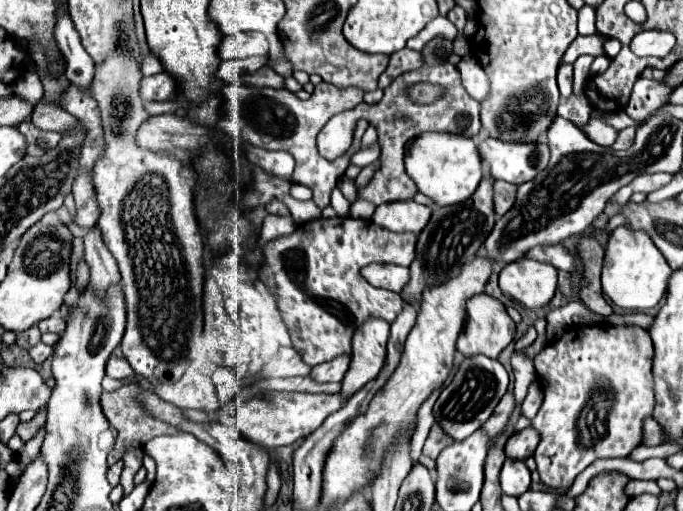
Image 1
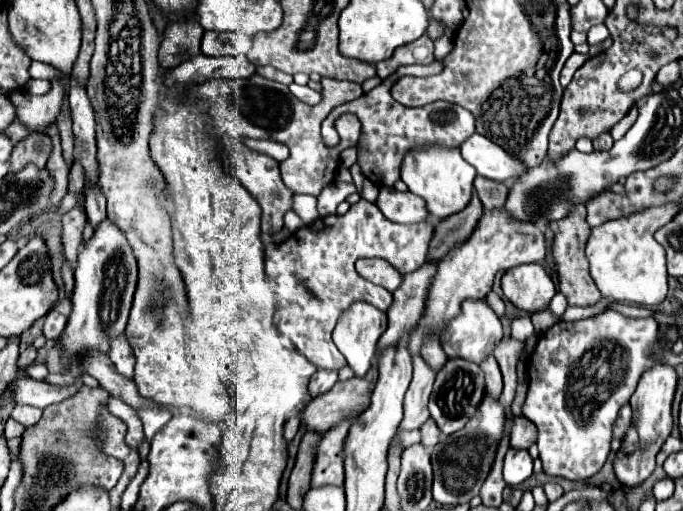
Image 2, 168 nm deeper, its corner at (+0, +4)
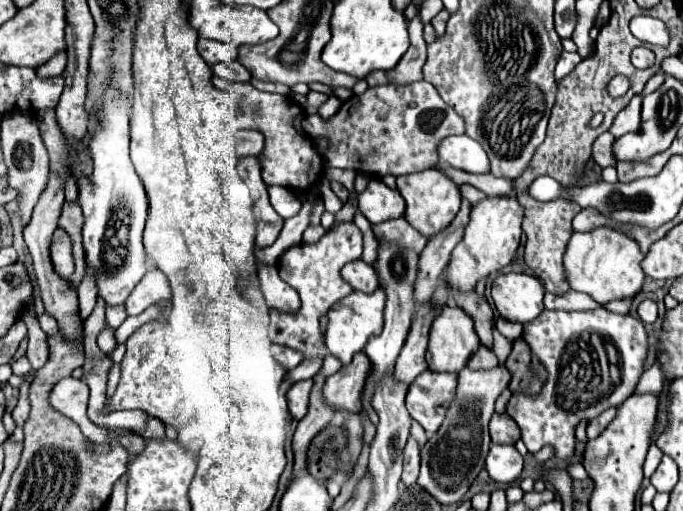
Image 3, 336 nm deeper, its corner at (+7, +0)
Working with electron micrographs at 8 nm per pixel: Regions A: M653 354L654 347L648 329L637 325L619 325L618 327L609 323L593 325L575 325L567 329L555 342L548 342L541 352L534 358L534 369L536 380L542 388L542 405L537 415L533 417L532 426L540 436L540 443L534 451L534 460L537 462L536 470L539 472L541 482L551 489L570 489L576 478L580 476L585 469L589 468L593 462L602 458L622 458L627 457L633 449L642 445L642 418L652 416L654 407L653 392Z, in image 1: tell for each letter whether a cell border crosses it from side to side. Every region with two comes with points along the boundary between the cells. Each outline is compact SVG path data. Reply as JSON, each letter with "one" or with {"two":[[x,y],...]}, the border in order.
{"A":"one"}

